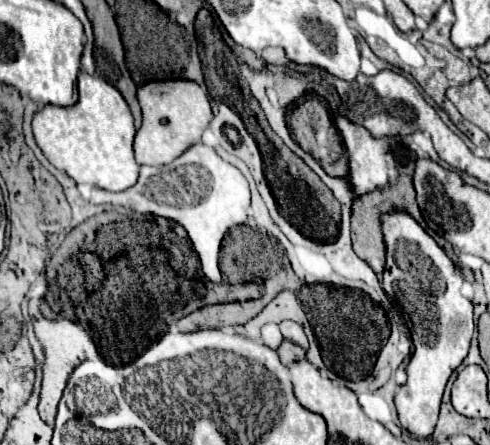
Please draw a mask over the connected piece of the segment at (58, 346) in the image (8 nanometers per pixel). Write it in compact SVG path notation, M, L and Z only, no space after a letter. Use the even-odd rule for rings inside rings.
M36 304L28 306L32 324L34 324L34 334L40 340L42 348L44 348L44 366L42 366L42 390L40 390L40 400L38 400L38 414L46 424L54 424L54 416L56 416L56 406L58 400L62 396L62 390L66 386L68 374L72 372L74 366L78 366L82 360L86 358L98 358L98 350L96 344L92 340L92 336L88 334L88 330L84 330L80 324L70 322L70 320L46 320Z

